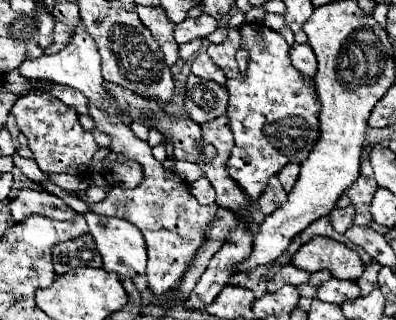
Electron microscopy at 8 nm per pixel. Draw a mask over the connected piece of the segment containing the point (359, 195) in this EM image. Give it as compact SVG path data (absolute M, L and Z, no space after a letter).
M364 161L361 163L359 180L351 184L351 188L347 188L347 194L351 196L351 204L355 206L355 224L363 224L363 226L369 226L373 224L373 218L371 218L370 204L371 198L373 198L373 192L375 192L375 182L371 182L372 167L370 161Z

